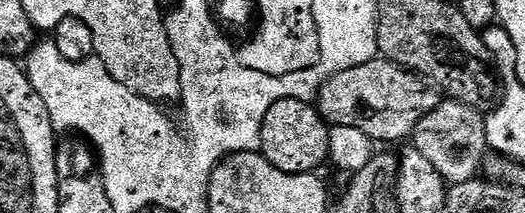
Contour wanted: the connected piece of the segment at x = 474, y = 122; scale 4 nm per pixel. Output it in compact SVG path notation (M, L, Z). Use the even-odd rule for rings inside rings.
M445 99L437 108L430 110L422 122L418 122L412 133L411 143L421 152L438 174L442 174L445 185L461 184L467 180L477 179L482 165L489 155L486 142L485 113L468 104L460 104L457 100Z

